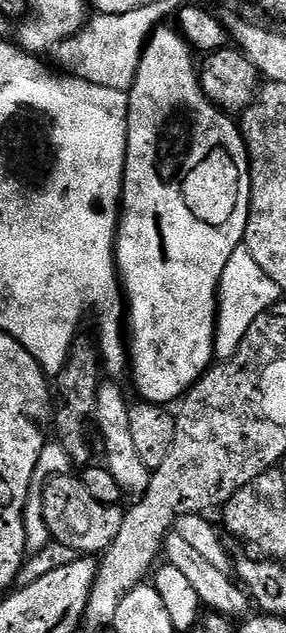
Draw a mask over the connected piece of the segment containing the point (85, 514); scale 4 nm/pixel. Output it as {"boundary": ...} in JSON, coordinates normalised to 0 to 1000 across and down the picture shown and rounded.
{"boundary":[[[255,749],[213,750],[175,758],[154,773],[154,823],[168,823],[178,853],[248,864],[259,874],[329,880],[378,869],[406,855],[406,842],[434,837],[434,807],[423,799],[350,798],[294,773],[283,755]]]}

